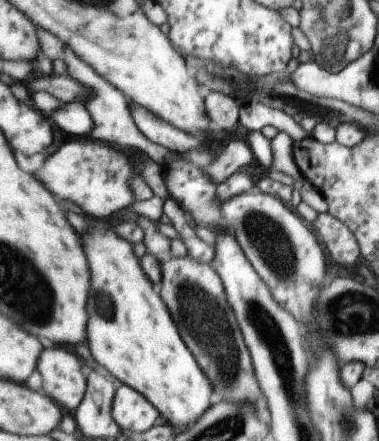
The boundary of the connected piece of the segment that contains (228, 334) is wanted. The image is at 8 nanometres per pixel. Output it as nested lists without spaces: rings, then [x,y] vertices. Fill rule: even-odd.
[[[185,255],[161,262],[161,275],[162,288],[158,292],[203,373],[213,377],[215,395],[231,401],[257,401],[261,391],[253,375],[251,355],[233,315],[232,305],[229,305],[220,274],[212,265]]]

